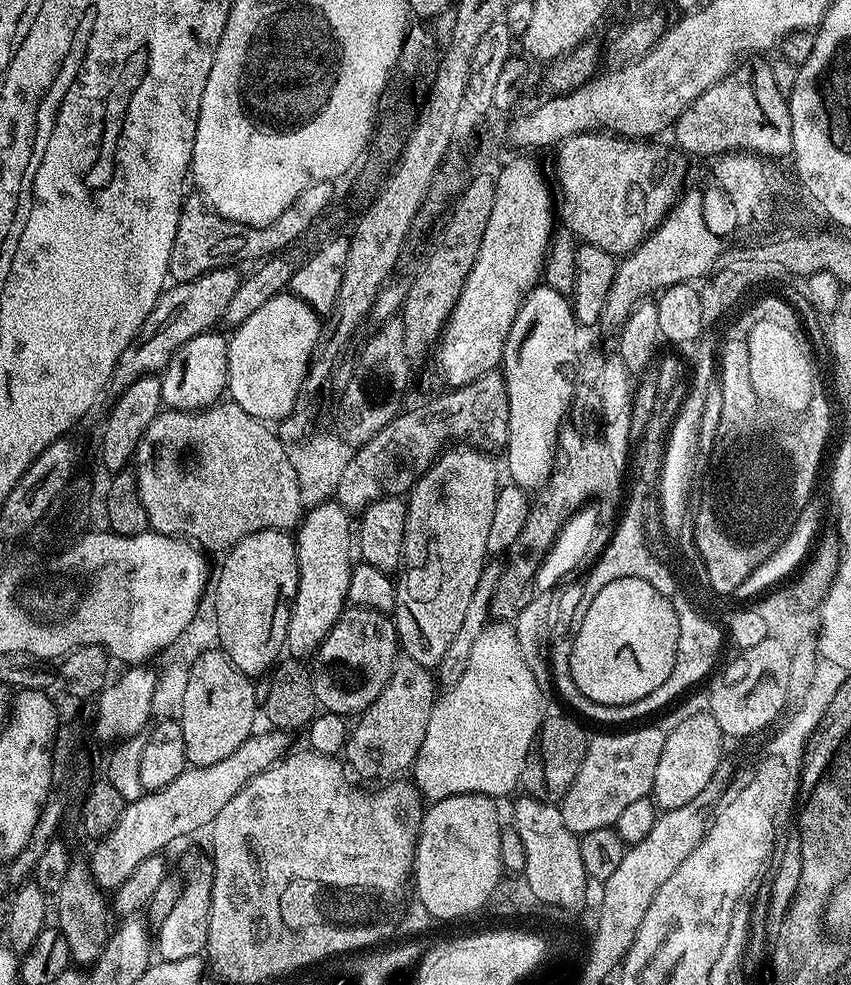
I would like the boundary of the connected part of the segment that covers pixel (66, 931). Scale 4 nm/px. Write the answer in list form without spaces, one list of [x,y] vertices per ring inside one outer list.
[[[73,859],[62,884],[54,893],[56,899],[56,920],[60,932],[66,938],[68,954],[73,965],[85,964],[91,966],[102,954],[105,942],[110,935],[110,923],[108,924],[109,905],[106,903],[105,893],[96,887],[92,881],[92,871],[88,869],[83,859]]]

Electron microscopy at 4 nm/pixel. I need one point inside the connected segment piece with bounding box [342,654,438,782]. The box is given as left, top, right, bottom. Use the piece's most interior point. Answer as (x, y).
(384, 745)

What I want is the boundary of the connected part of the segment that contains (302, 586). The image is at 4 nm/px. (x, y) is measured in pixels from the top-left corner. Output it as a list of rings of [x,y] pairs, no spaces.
[[[331,498],[309,507],[295,529],[298,586],[296,597],[290,601],[292,613],[286,630],[286,648],[293,657],[311,657],[348,604],[350,574],[354,563],[353,545],[351,548],[344,541],[354,536],[353,521],[351,524],[348,520],[351,520],[350,513]]]

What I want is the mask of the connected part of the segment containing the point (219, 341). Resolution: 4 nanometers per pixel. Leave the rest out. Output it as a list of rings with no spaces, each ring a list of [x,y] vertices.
[[[209,330],[190,338],[170,358],[160,376],[160,398],[169,409],[195,412],[217,403],[228,386],[228,336]]]

